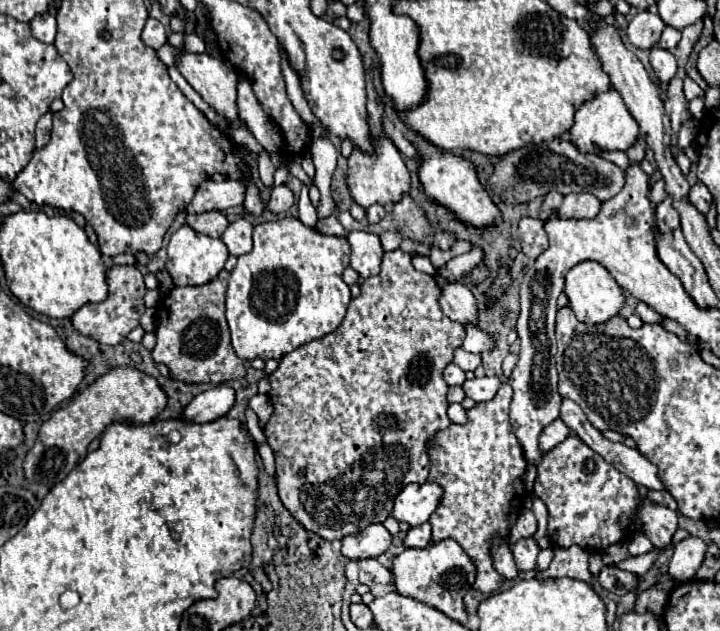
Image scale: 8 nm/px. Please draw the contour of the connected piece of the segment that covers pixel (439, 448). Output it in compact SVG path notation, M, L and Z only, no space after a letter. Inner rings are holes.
M504 382L492 400L480 402L474 408L466 410L466 416L468 416L466 424L452 422L448 428L438 430L426 444L426 452L430 456L428 482L440 484L440 488L444 490L438 508L432 512L428 520L432 526L432 544L446 540L446 538L456 540L476 566L476 582L472 584L472 588L482 594L492 594L504 584L504 576L498 574L492 564L492 556L490 556L492 540L510 536L510 530L516 524L524 508L524 500L528 496L526 486L524 486L526 460L524 460L524 454L522 454L522 448L516 436L512 434L512 426L508 420L510 400L512 400L512 386Z

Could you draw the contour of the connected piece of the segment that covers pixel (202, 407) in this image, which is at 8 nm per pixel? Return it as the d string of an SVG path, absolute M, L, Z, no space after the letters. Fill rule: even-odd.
M216 386L212 390L206 390L198 394L182 412L184 422L214 422L216 418L222 418L228 414L228 410L234 406L234 390L228 386Z

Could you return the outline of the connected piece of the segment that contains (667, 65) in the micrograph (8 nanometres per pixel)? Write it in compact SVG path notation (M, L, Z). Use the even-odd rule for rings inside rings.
M660 46L650 48L650 64L660 82L668 82L676 74L676 58Z

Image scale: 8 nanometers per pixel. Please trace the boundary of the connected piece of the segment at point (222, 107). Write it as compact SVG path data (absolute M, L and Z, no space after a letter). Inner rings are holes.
M170 32L166 44L170 44L176 50L176 68L178 72L188 80L188 84L214 108L218 110L230 124L242 126L238 120L238 110L236 110L236 70L230 62L224 62L224 58L214 58L208 54L192 54L186 50L184 42L186 34L184 32Z

